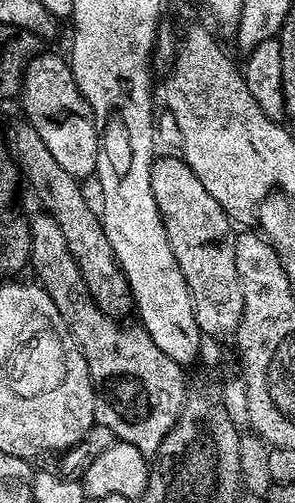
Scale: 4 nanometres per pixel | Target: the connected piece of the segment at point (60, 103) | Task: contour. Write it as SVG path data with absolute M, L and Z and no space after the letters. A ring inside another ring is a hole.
M47 50L40 51L39 55L28 61L23 71L22 100L22 115L33 126L33 130L41 134L41 142L45 142L49 154L57 158L61 170L76 178L90 177L95 170L99 130L89 102L73 78L70 63Z

